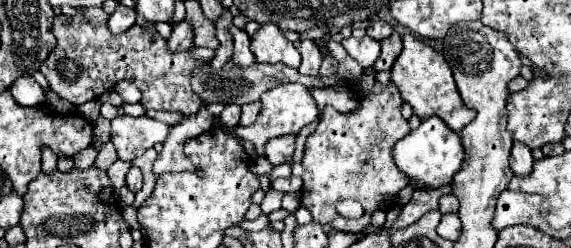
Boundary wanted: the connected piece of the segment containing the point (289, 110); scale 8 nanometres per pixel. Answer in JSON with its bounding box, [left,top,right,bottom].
[235,82,319,156]

